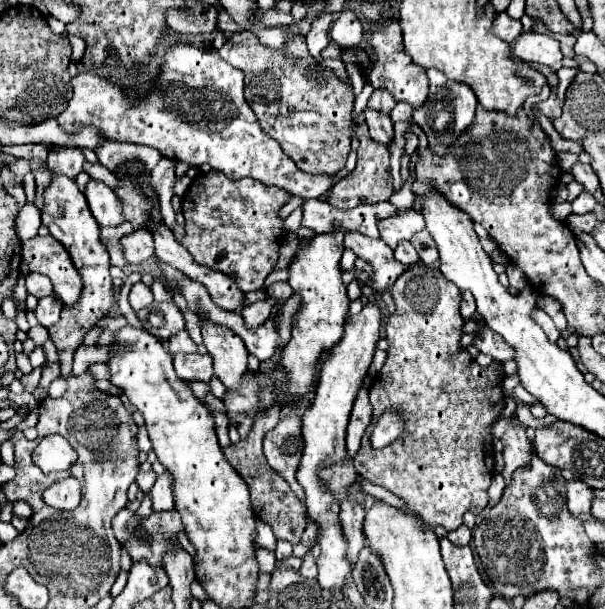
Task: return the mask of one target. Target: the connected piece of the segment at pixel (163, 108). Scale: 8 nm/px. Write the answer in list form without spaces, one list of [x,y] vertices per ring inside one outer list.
[[[176,41],[166,49],[156,81],[140,97],[132,97],[122,83],[98,77],[96,73],[76,75],[72,87],[74,97],[58,115],[68,133],[80,125],[94,125],[114,141],[148,145],[164,157],[192,167],[208,163],[232,181],[252,177],[304,199],[326,195],[336,183],[336,175],[308,175],[300,171],[278,141],[260,129],[254,111],[244,99],[242,71],[222,61],[218,53],[202,51],[186,41]]]

